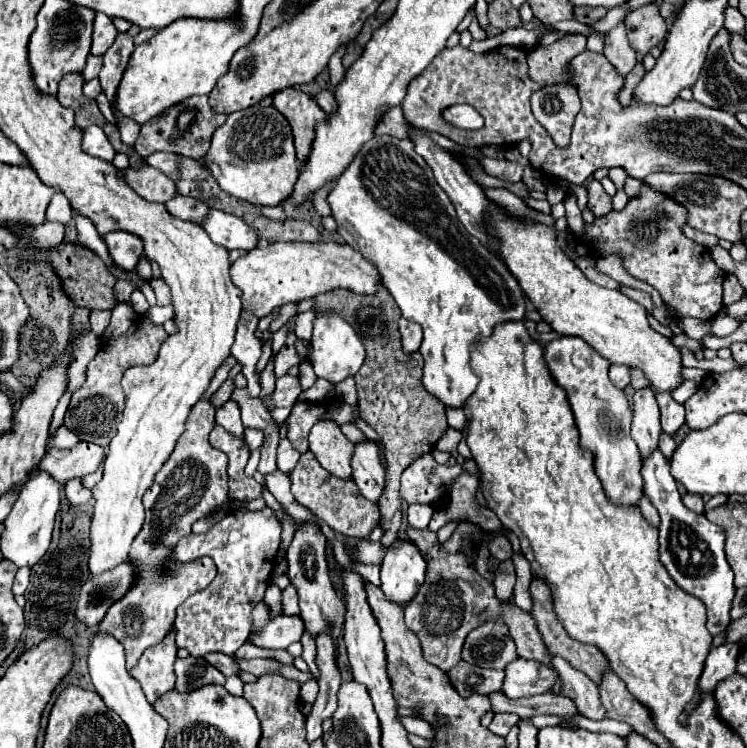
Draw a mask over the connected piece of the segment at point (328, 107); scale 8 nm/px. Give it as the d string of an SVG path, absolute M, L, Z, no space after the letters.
M321 90L319 94L317 94L317 104L327 112L327 114L331 114L333 112L333 106L335 106L335 98L333 98L333 92L331 90Z

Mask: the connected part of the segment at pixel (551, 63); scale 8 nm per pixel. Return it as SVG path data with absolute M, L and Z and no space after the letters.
M567 34L555 44L537 45L527 55L529 76L537 84L557 84L571 78L569 60L587 48L587 36Z

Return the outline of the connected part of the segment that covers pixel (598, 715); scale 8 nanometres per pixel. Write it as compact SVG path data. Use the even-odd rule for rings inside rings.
M549 652L549 656L561 678L561 694L573 698L583 716L587 716L591 720L603 720L605 708L599 700L597 684L591 678L585 678L585 674L581 674L577 668L569 666L569 662L565 662L563 658L557 658L551 652Z

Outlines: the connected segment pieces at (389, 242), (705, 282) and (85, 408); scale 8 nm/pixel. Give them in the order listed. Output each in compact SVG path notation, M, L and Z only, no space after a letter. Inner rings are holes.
M387 134L369 140L357 152L345 174L337 178L327 202L337 222L337 234L377 268L381 284L391 292L401 314L423 328L423 344L419 348L425 358L423 386L445 406L461 408L477 388L477 376L469 368L471 344L481 334L487 336L499 322L525 318L527 306L519 282L485 246L481 256L481 242L465 232L449 196L437 186L433 170L429 170L429 164L413 150L413 142L409 140L399 140Z
M641 184L641 190L635 198L631 198L627 202L627 206L621 212L609 212L601 218L595 218L593 224L585 224L585 232L583 234L573 234L569 232L577 244L587 246L587 252L591 258L605 258L609 254L615 256L623 256L623 268L637 280L643 280L647 284L651 284L655 290L659 290L661 298L665 302L669 302L673 308L677 308L683 316L693 316L693 318L701 318L701 320L713 320L715 314L721 310L723 306L723 280L725 280L725 272L715 264L715 260L711 258L711 252L697 244L693 240L689 240L683 234L683 226L687 224L687 210L679 204L673 202L673 198L661 196L661 192L653 190L651 186Z
M137 318L133 322L133 326L121 338L101 346L97 356L87 366L85 384L73 394L67 414L65 414L65 426L71 432L75 432L79 436L79 440L97 442L99 446L107 446L111 442L113 434L117 434L117 424L121 422L121 412L123 412L123 404L125 404L125 396L123 396L123 388L121 388L123 372L129 366L151 364L153 358L157 358L157 350L165 338L167 338L167 332L163 330L163 326L143 320L143 318Z

